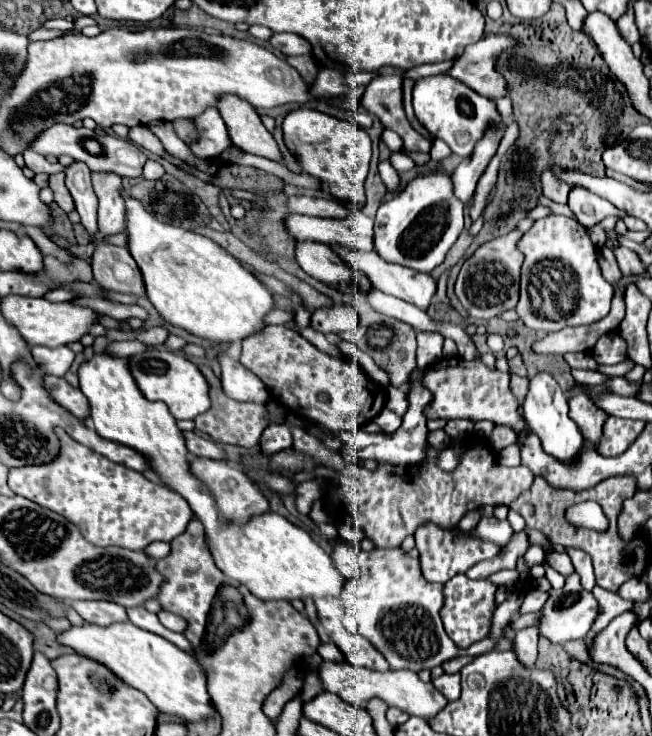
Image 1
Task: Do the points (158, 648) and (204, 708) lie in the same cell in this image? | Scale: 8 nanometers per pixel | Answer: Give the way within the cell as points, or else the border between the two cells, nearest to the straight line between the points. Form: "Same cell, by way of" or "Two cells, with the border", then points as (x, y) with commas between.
Same cell, by way of (190, 707)

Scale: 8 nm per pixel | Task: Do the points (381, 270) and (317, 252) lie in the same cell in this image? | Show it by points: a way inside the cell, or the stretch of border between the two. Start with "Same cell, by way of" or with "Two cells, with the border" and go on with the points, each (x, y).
Two cells, with the border (330, 246), (330, 249), (343, 261), (347, 268), (350, 268), (358, 275), (368, 278), (371, 288)

